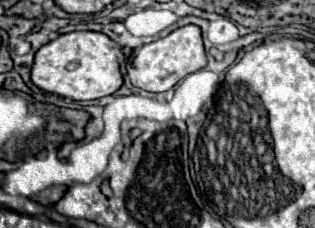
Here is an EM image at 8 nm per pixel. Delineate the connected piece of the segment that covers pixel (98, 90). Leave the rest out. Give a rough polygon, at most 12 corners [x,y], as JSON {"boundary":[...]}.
{"boundary":[[73,31],[35,53],[31,81],[73,101],[113,95],[124,54]]}

